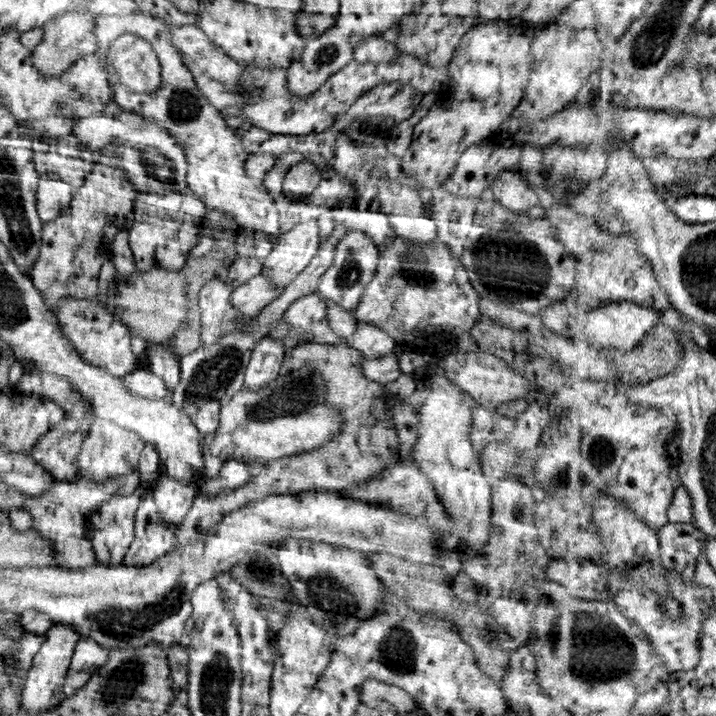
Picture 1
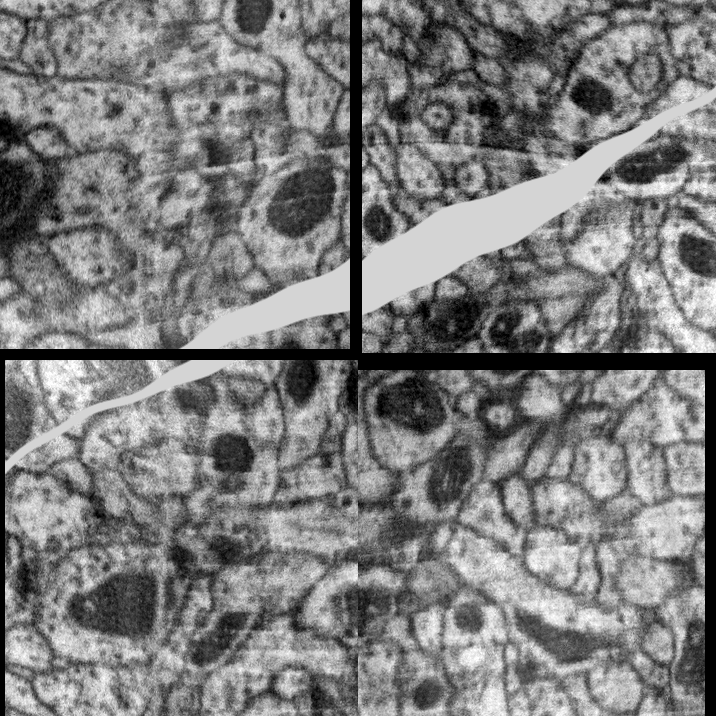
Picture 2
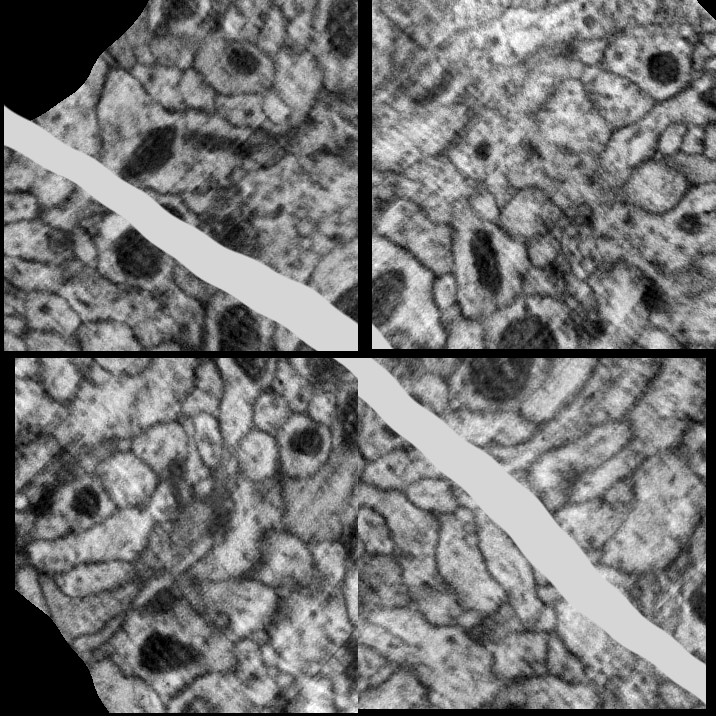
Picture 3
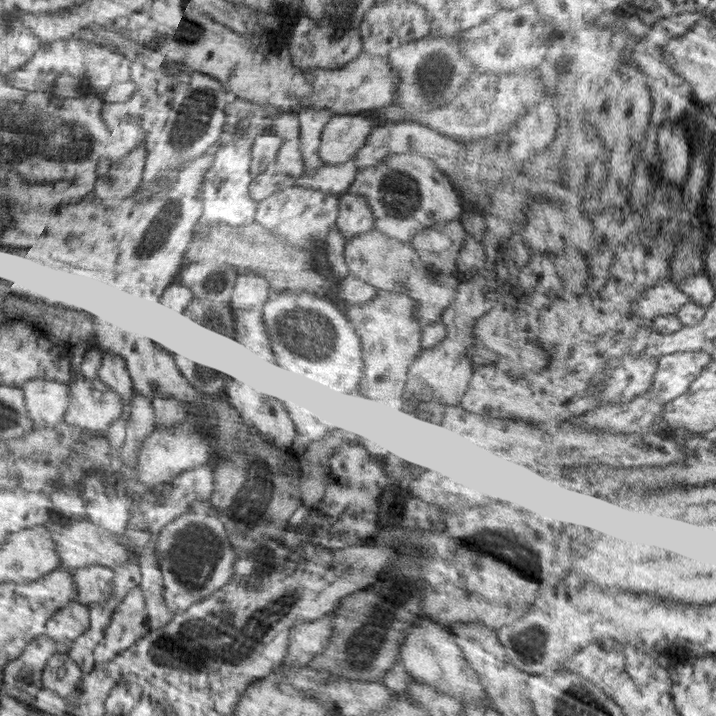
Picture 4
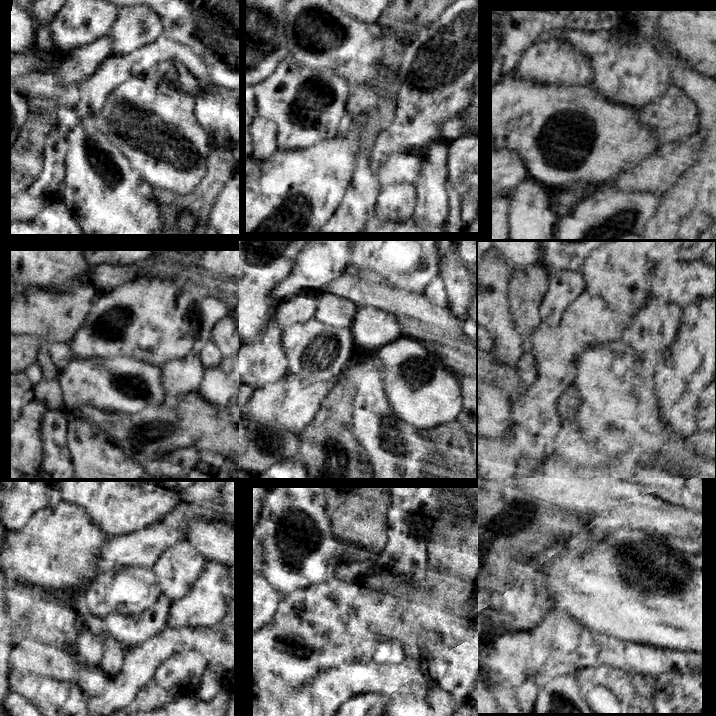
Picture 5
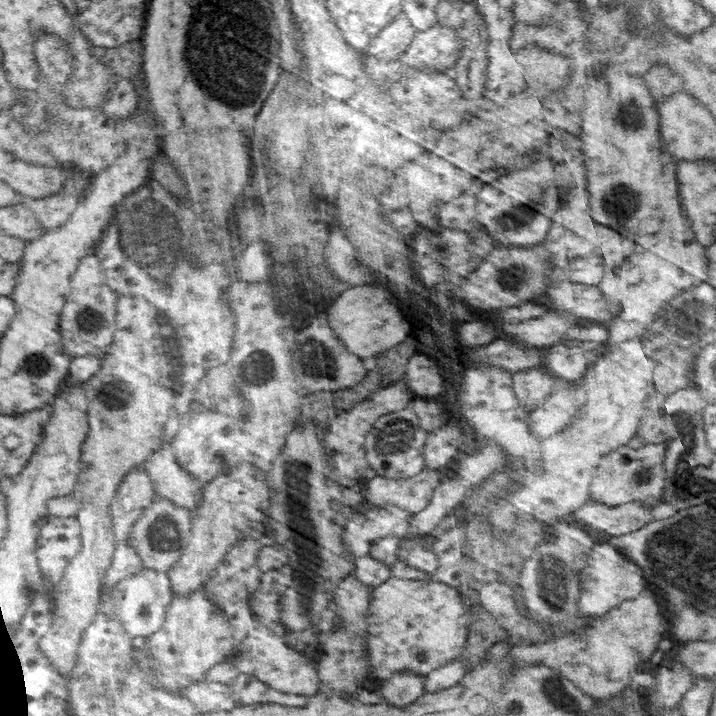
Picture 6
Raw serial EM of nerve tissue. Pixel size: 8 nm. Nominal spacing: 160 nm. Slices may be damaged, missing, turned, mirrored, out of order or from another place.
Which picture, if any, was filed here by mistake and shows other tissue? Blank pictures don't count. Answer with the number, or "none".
none

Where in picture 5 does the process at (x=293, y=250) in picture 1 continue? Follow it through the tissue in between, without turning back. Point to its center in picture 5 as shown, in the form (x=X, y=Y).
(x=473, y=157)

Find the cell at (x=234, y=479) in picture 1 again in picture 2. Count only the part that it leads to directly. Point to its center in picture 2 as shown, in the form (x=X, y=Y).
(x=485, y=510)

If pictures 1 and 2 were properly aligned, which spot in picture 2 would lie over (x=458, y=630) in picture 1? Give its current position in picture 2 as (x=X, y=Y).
(x=257, y=601)

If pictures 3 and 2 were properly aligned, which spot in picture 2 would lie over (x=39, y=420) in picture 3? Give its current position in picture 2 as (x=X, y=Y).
(x=671, y=570)

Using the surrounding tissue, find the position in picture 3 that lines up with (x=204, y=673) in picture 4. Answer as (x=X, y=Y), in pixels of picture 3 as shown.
(x=135, y=143)

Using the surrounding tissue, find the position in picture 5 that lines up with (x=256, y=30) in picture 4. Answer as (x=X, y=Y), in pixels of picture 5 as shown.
(x=376, y=31)

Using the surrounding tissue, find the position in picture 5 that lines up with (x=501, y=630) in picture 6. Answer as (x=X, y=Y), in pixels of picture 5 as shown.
(x=153, y=215)

